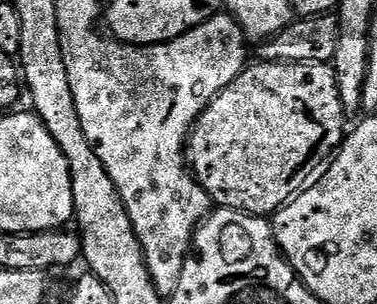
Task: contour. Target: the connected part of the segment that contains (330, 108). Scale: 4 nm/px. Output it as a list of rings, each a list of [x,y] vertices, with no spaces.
[[[261,61],[256,64],[250,64],[233,82],[227,87],[223,87],[223,91],[219,95],[215,95],[215,99],[211,99],[209,106],[204,109],[192,129],[189,130],[189,140],[184,155],[188,168],[197,178],[198,185],[203,187],[203,191],[207,191],[209,200],[214,206],[222,209],[234,209],[240,213],[251,213],[254,217],[268,218],[306,188],[314,174],[332,158],[335,150],[347,136],[347,124],[345,125],[347,114],[339,99],[339,87],[335,83],[332,64],[300,65],[286,61]]]

